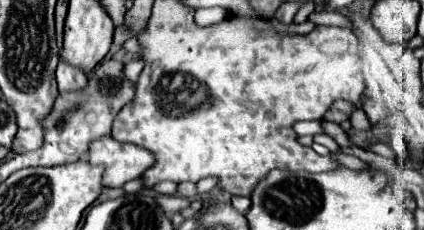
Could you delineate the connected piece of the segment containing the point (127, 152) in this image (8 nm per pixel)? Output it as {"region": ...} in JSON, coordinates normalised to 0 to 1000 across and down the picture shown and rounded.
{"region":[[[241,596],[212,622],[212,717],[241,717],[241,804],[288,813],[292,796],[330,770],[349,726],[358,726],[358,674],[321,630],[283,622],[264,596]]]}

